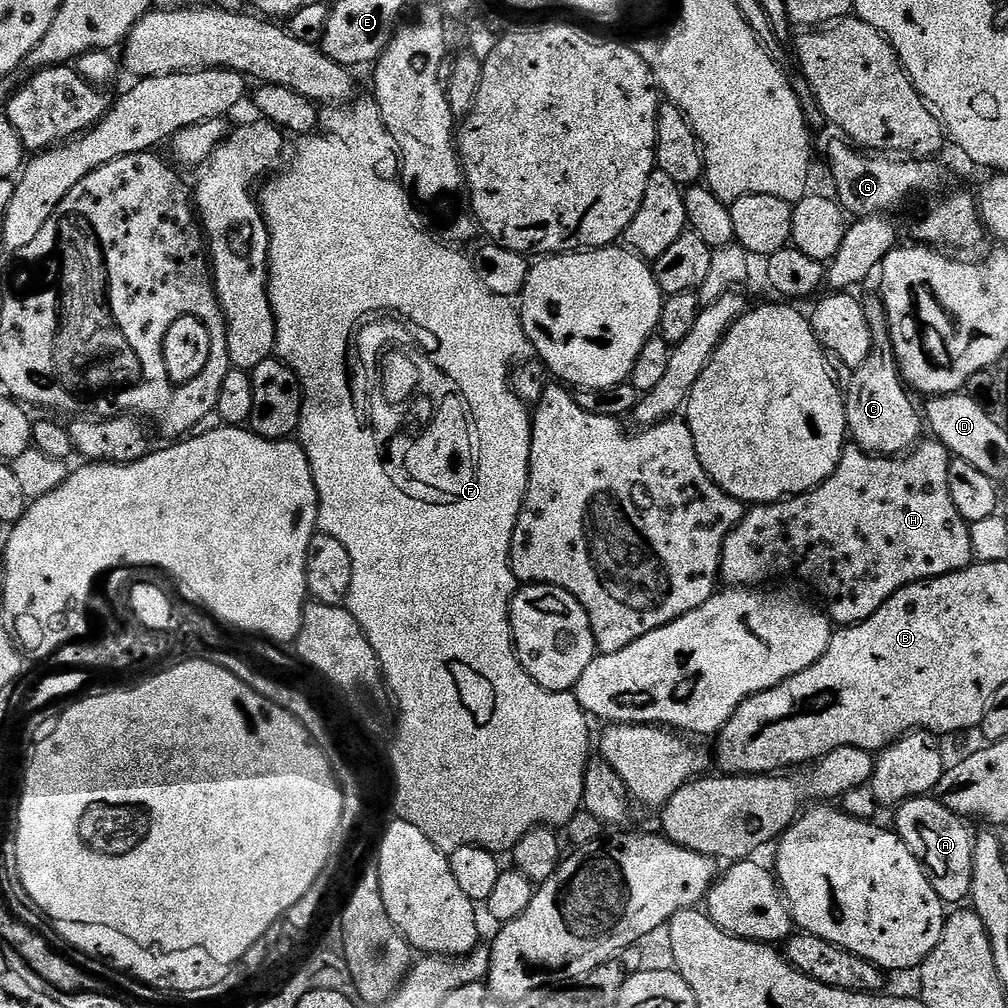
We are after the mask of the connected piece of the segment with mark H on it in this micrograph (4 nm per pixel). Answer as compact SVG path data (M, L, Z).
M935 438L921 439L915 447L899 456L877 456L859 446L845 447L834 474L830 474L830 478L826 478L826 482L822 482L814 490L803 492L800 496L789 496L788 499L778 500L774 504L758 504L745 511L743 518L733 526L732 533L724 539L720 580L728 586L764 586L771 576L784 576L787 572L793 572L798 579L809 580L816 587L817 594L824 599L823 607L833 625L847 626L860 624L873 616L894 593L902 590L907 584L917 584L920 580L934 580L937 576L945 576L968 567L974 560L972 530L968 521L960 517L958 510L954 510L954 498L950 498L949 459L949 451Z

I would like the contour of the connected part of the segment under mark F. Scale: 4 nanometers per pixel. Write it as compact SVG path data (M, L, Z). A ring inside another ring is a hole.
M309 134L299 137L295 142L297 143L296 157L293 158L292 165L285 172L277 171L267 181L269 184L264 189L261 187L258 192L260 212L263 214L268 227L268 297L276 319L275 355L300 379L300 389L304 391L304 405L300 415L298 443L303 446L306 458L310 462L310 470L314 474L314 486L318 490L318 498L320 499L319 531L328 532L334 538L338 538L338 542L342 542L342 546L346 546L346 554L350 554L352 577L350 578L350 590L346 601L348 613L356 619L358 626L366 634L370 646L374 646L374 654L378 654L378 662L384 663L384 668L388 671L391 689L395 689L395 695L400 698L400 708L403 709L403 723L400 728L399 743L396 744L395 751L396 773L400 790L400 811L407 817L406 822L410 822L410 826L423 828L424 832L427 832L428 836L431 837L430 842L434 842L434 846L438 846L438 850L442 853L450 854L462 846L470 846L471 844L476 844L480 848L489 848L491 852L497 854L503 854L504 851L504 853L507 853L516 847L516 843L530 829L541 826L557 826L556 824L566 826L573 820L577 812L581 811L584 799L584 775L590 759L590 753L588 753L588 723L590 723L590 717L588 713L577 702L572 692L551 692L542 686L538 686L538 682L534 682L534 678L530 678L530 674L526 674L526 670L520 665L519 656L516 655L516 644L512 640L512 623L508 613L512 605L512 598L518 591L518 581L510 566L512 531L518 522L522 502L526 498L528 463L530 462L530 446L532 445L530 408L512 388L510 373L514 367L512 359L515 356L522 355L524 348L526 352L529 347L528 335L524 332L524 327L520 321L519 307L511 299L491 293L479 281L473 261L468 256L464 257L460 253L463 251L459 247L449 246L437 240L431 232L426 230L411 195L395 179L379 176L373 169L365 168L359 160L354 159L348 147L341 140L327 134Z

